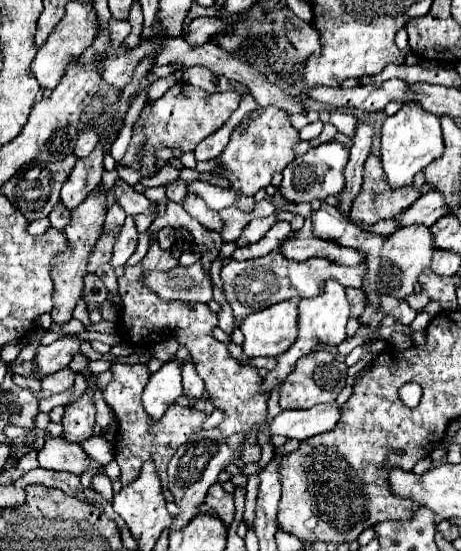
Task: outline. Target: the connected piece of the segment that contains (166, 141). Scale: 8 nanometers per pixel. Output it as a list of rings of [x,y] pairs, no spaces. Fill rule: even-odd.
[[[172,86],[162,98],[148,102],[140,118],[132,126],[132,140],[128,146],[128,152],[124,154],[122,162],[124,166],[130,166],[134,170],[140,170],[144,176],[154,176],[156,172],[156,150],[160,148],[180,148],[182,152],[194,152],[196,144],[214,134],[218,128],[224,126],[224,122],[230,118],[230,114],[238,108],[240,96],[236,92],[224,92],[224,94],[208,94],[194,86]],[[144,146],[144,158],[142,162],[136,162],[136,152]]]

